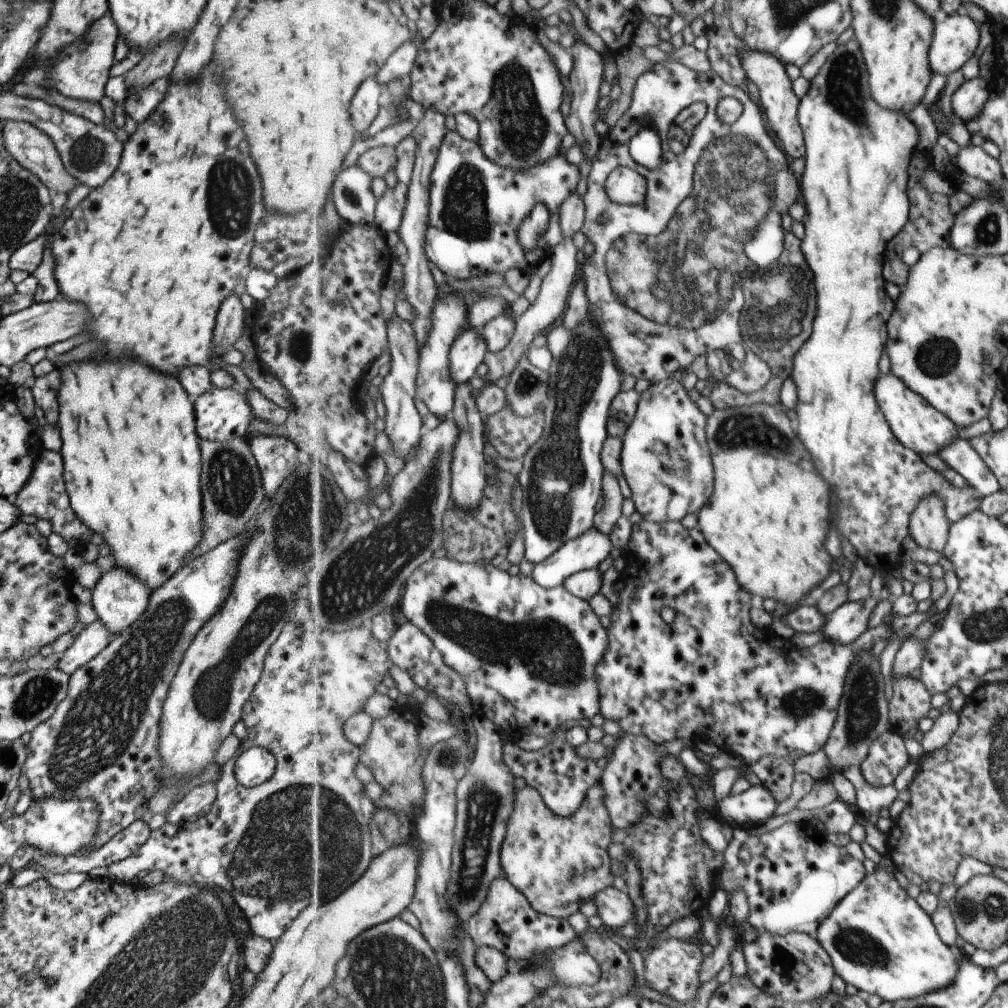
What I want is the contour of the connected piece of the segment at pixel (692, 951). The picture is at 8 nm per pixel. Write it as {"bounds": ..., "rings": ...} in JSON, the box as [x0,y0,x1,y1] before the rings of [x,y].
{"bounds":[644,939,704,1003],"rings":[[[667,939],[662,941],[644,959],[647,985],[661,994],[671,996],[679,1003],[691,1002],[699,992],[700,972],[704,961],[701,941]]]}

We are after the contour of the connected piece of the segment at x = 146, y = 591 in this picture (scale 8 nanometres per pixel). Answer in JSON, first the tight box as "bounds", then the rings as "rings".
{"bounds":[90,566,152,635],"rings":[[[113,566],[112,569],[101,573],[97,582],[90,590],[91,606],[96,612],[98,619],[110,633],[118,635],[121,630],[131,626],[141,616],[147,606],[147,601],[152,590],[134,574],[125,569]]]}

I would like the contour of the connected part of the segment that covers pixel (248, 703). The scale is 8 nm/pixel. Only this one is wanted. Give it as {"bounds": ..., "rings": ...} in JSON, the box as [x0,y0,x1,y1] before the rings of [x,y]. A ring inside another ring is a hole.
{"bounds":[106,613,391,943],"rings":[[[311,613],[296,618],[290,621],[288,625],[283,626],[265,655],[259,680],[255,683],[250,695],[243,703],[240,720],[244,724],[247,738],[241,740],[234,755],[221,766],[222,773],[214,784],[216,797],[210,804],[209,812],[205,816],[198,817],[194,822],[183,821],[176,826],[165,821],[161,827],[150,831],[147,840],[130,857],[111,863],[107,867],[106,878],[127,883],[141,870],[161,870],[163,878],[171,879],[177,884],[193,884],[203,888],[206,886],[221,888],[221,890],[229,892],[231,898],[237,904],[237,908],[245,916],[251,934],[268,940],[270,943],[275,942],[289,928],[291,921],[303,908],[329,903],[346,890],[349,890],[367,872],[371,860],[377,855],[373,844],[371,844],[369,824],[372,823],[373,815],[377,812],[379,806],[366,795],[364,784],[357,780],[357,776],[355,776],[355,766],[357,766],[357,762],[360,762],[361,749],[347,738],[344,726],[347,720],[364,710],[365,705],[369,699],[373,698],[377,686],[381,684],[381,680],[385,678],[385,674],[387,674],[387,670],[391,665],[387,641],[377,640],[369,626],[343,632],[333,632],[331,629],[327,630],[327,626],[318,622]],[[251,747],[267,749],[274,756],[275,766],[273,774],[265,782],[252,787],[244,787],[235,780],[233,767],[237,757],[244,750]]]}

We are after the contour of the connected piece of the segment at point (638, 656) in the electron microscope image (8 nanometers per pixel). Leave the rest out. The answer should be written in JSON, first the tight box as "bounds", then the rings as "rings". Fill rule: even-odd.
{"bounds":[596,518,938,764],"rings":[[[643,518],[642,521],[634,524],[634,535],[627,546],[625,557],[625,567],[623,569],[622,592],[619,592],[619,600],[616,606],[610,607],[609,618],[610,626],[607,628],[610,637],[610,644],[607,647],[606,654],[597,666],[596,676],[601,696],[600,714],[605,719],[615,720],[620,728],[629,734],[648,736],[655,744],[661,746],[663,742],[679,740],[691,736],[703,736],[708,734],[712,740],[726,753],[732,753],[741,756],[749,764],[760,761],[765,755],[778,757],[801,758],[807,754],[815,754],[826,747],[827,741],[834,732],[835,723],[838,722],[838,710],[841,706],[843,695],[845,694],[846,678],[850,671],[851,664],[854,663],[855,655],[861,649],[867,649],[874,655],[881,656],[882,652],[889,646],[892,639],[900,639],[905,642],[909,637],[915,634],[915,630],[925,622],[933,620],[938,612],[931,606],[928,611],[917,612],[909,616],[893,615],[888,623],[880,624],[877,627],[869,628],[865,634],[862,634],[855,643],[850,645],[840,645],[831,641],[821,641],[812,647],[799,649],[795,646],[786,645],[785,648],[769,648],[765,645],[763,630],[757,628],[750,618],[751,593],[739,584],[738,576],[734,568],[721,556],[720,552],[707,540],[701,529],[690,529],[680,521],[667,521],[658,523],[648,521]],[[661,605],[671,606],[677,610],[677,620],[673,624],[667,624],[661,618],[659,611]]]}

